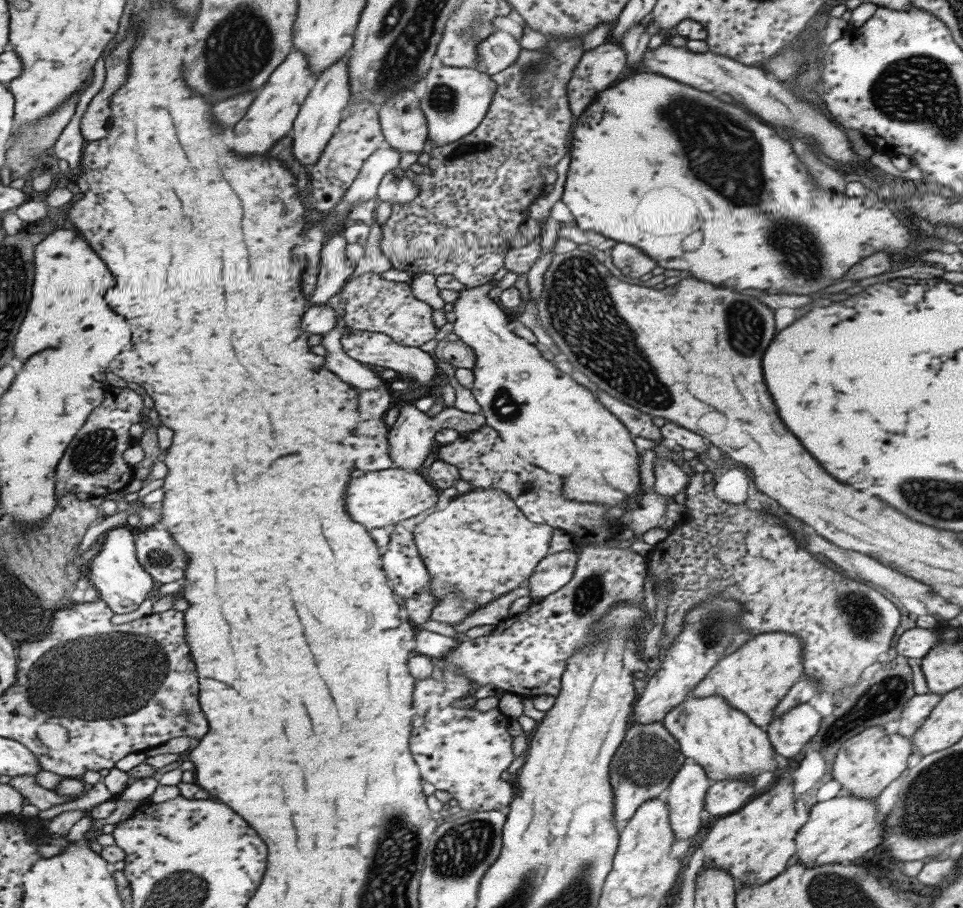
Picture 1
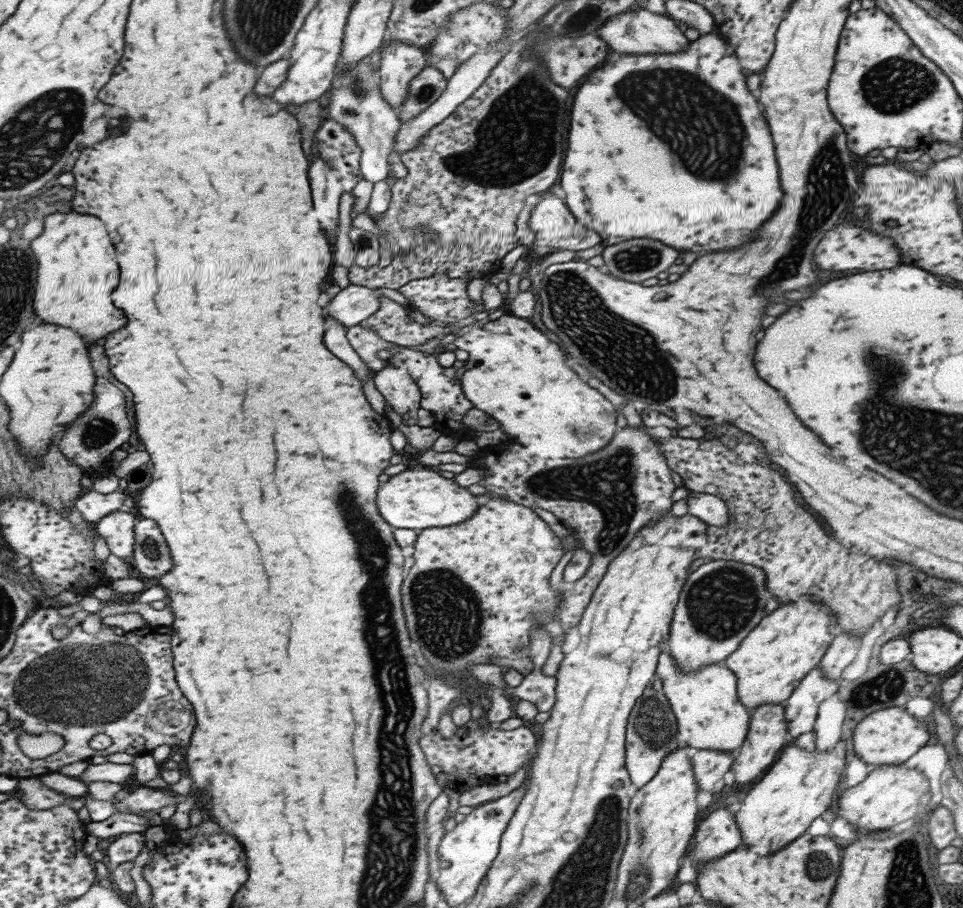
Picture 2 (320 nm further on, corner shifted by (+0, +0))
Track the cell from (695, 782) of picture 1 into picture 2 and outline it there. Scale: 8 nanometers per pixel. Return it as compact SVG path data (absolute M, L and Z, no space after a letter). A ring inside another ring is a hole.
M697 749L690 761L698 790L717 794L725 786L723 776L730 770L734 757L734 753Z

